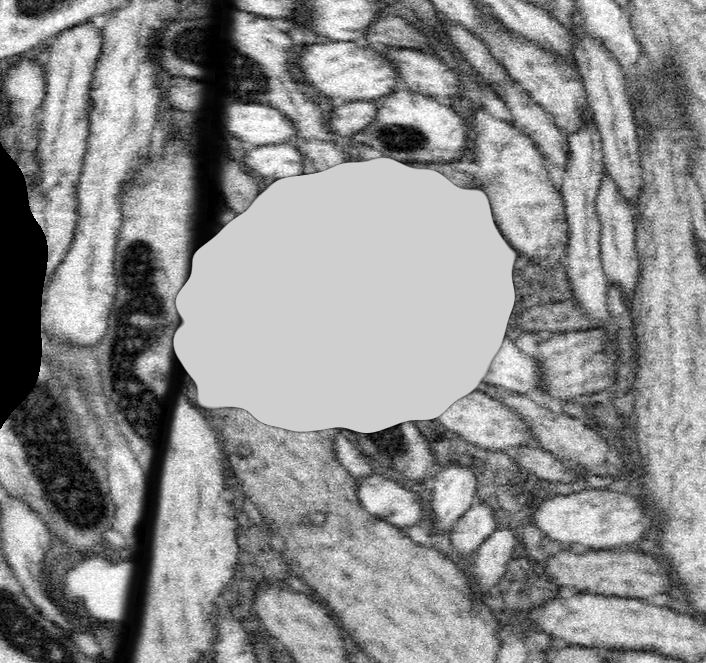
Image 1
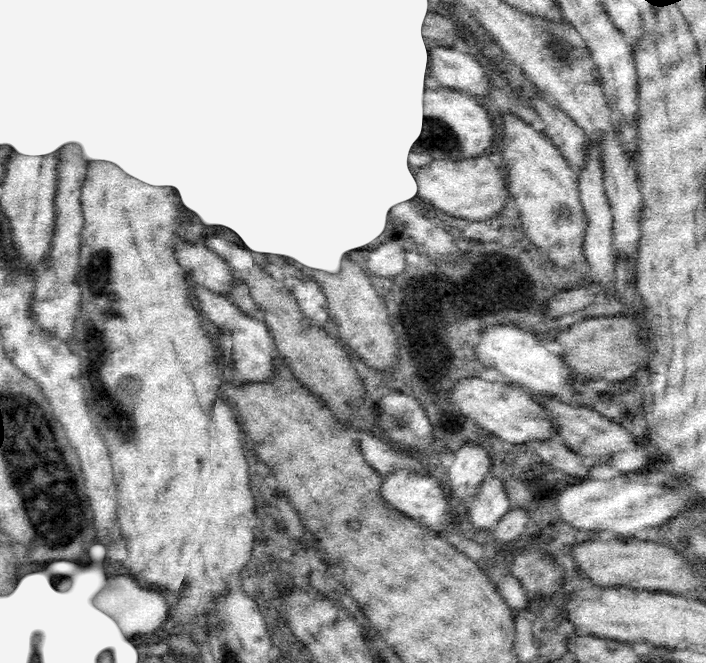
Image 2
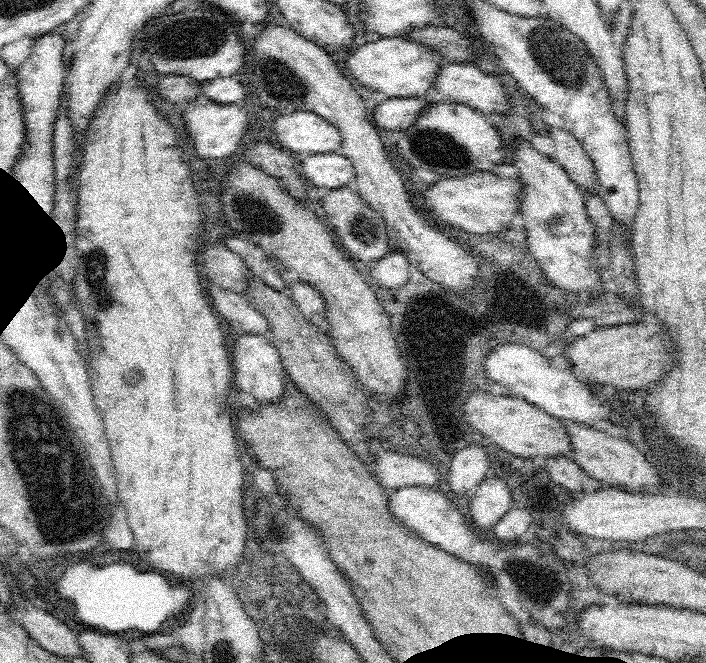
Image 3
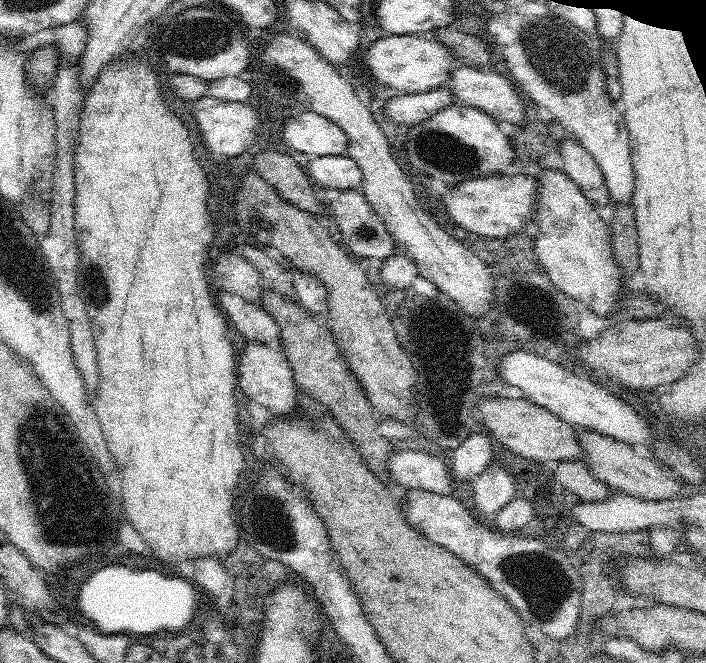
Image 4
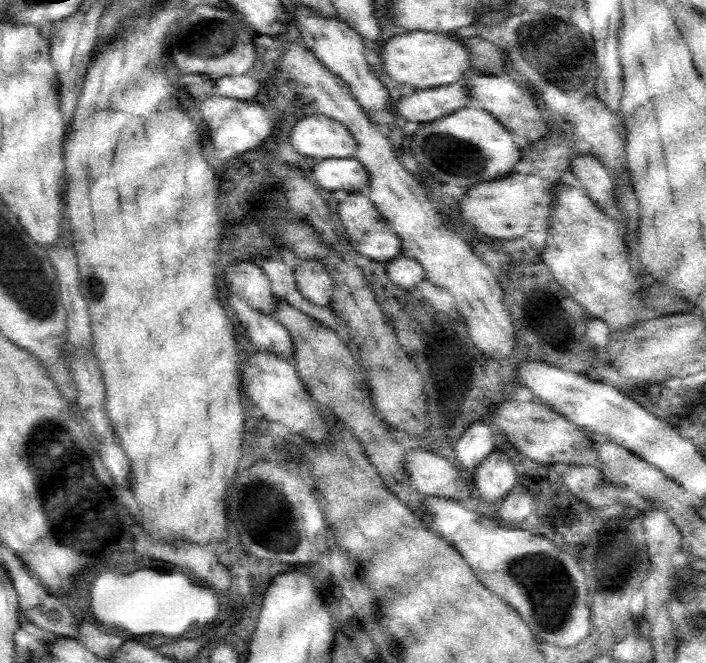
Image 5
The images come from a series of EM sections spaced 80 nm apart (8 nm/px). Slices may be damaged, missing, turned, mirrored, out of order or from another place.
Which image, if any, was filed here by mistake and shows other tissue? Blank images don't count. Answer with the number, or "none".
none

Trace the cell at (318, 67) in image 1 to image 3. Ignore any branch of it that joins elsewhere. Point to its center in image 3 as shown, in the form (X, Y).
(400, 68)

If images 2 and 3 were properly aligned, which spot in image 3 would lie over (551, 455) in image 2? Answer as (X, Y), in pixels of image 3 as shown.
(549, 466)

